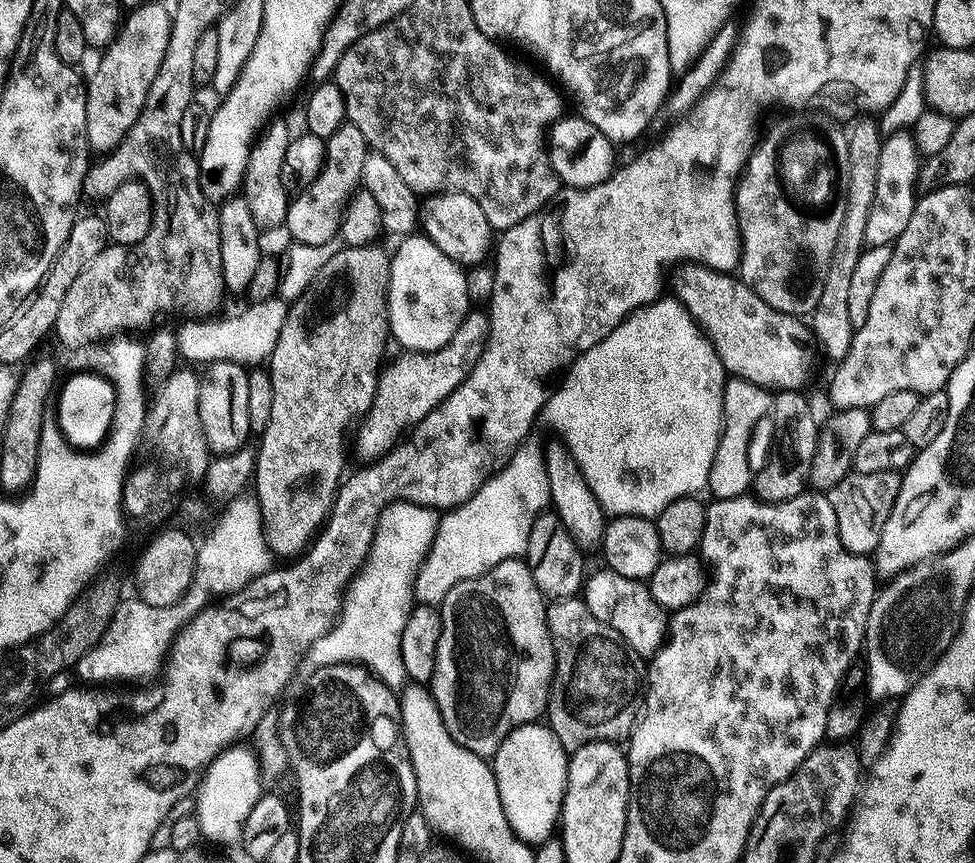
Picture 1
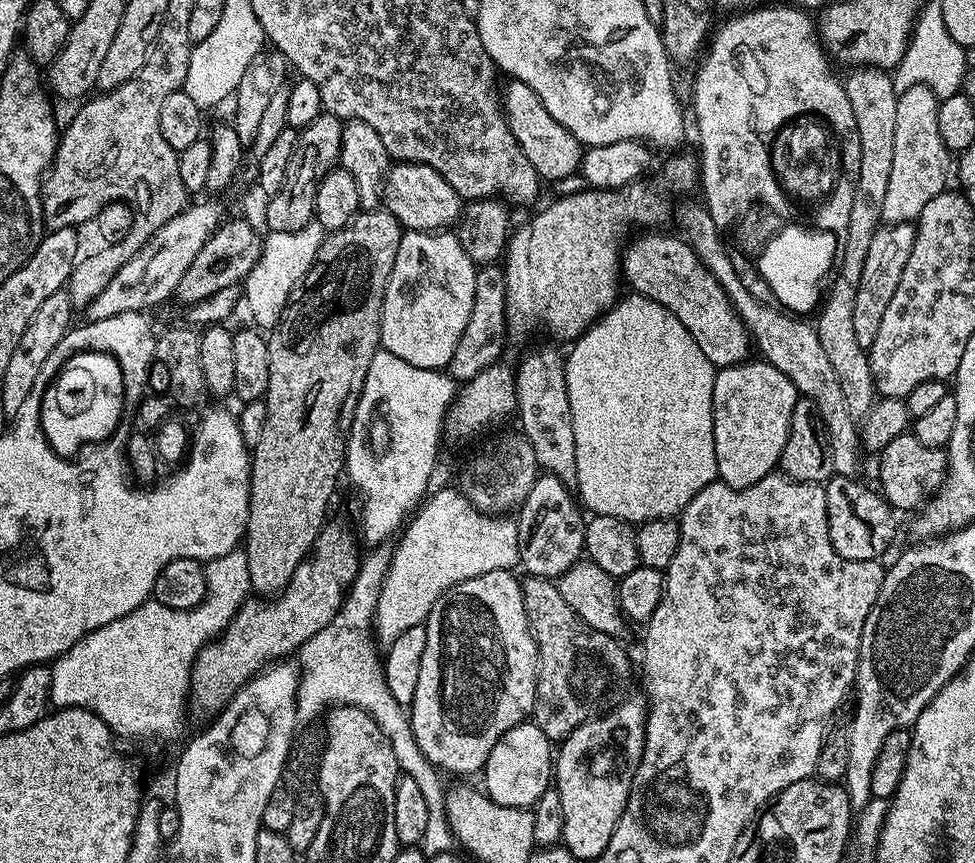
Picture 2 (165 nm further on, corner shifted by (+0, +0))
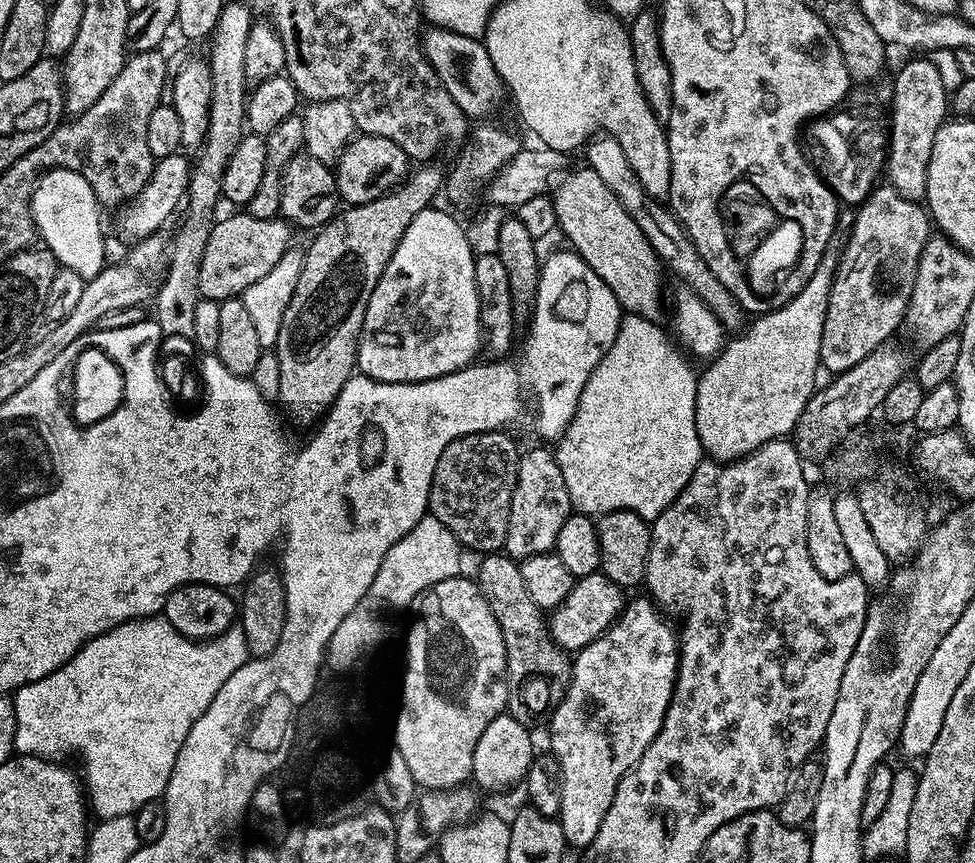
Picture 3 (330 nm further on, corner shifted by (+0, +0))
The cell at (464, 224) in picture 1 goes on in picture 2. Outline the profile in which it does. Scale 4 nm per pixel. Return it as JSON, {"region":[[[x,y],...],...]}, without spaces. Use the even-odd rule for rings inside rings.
{"region":[[[396,162],[383,174],[382,204],[387,212],[394,214],[401,229],[426,232],[455,225],[460,217],[462,197],[450,186],[450,182],[446,182],[446,178],[442,178],[442,174],[438,174],[438,170],[425,164]]]}

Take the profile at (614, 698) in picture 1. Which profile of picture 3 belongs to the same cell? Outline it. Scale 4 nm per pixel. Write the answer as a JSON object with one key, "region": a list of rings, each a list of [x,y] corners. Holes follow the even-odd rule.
{"region":[[[488,554],[483,557],[474,579],[484,591],[494,614],[504,631],[504,645],[508,655],[508,682],[514,686],[514,700],[528,712],[540,716],[558,707],[572,676],[569,653],[552,641],[545,613],[526,590],[522,582],[520,564],[507,554]]]}

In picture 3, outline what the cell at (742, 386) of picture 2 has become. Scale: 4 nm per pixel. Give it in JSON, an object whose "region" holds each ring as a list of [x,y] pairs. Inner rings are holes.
{"region":[[[841,215],[836,221],[833,232],[822,258],[818,262],[818,270],[810,274],[808,285],[791,300],[785,300],[780,308],[757,315],[756,320],[747,325],[739,334],[727,341],[716,353],[712,364],[703,373],[699,373],[696,382],[696,409],[694,410],[694,426],[698,430],[700,447],[711,459],[721,462],[741,460],[754,450],[758,450],[766,442],[788,438],[793,435],[799,415],[809,402],[812,393],[818,388],[816,371],[821,371],[820,343],[822,342],[822,326],[826,318],[826,306],[830,300],[832,279],[836,277],[836,267],[840,265],[840,253],[848,244],[848,235],[852,232],[853,217]]]}

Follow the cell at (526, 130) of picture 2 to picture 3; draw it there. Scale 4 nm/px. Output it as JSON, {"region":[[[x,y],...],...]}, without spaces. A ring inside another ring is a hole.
{"region":[[[429,27],[423,33],[422,47],[424,55],[432,63],[432,69],[438,74],[438,78],[454,102],[464,111],[469,118],[488,118],[492,111],[500,104],[500,99],[505,99],[506,89],[500,83],[500,76],[496,72],[494,62],[490,58],[488,48],[483,39],[475,40],[469,36],[463,36],[449,28]]]}

